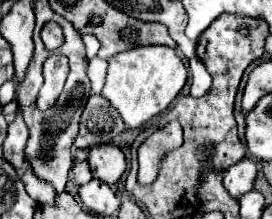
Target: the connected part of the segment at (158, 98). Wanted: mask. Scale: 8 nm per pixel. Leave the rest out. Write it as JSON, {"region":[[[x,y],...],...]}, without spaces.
{"region":[[[162,45],[138,47],[132,51],[116,53],[114,57],[108,59],[106,83],[102,95],[112,103],[112,107],[116,107],[126,127],[134,129],[142,127],[146,121],[162,113],[172,103],[172,99],[182,91],[186,75],[188,71],[174,49]]]}

